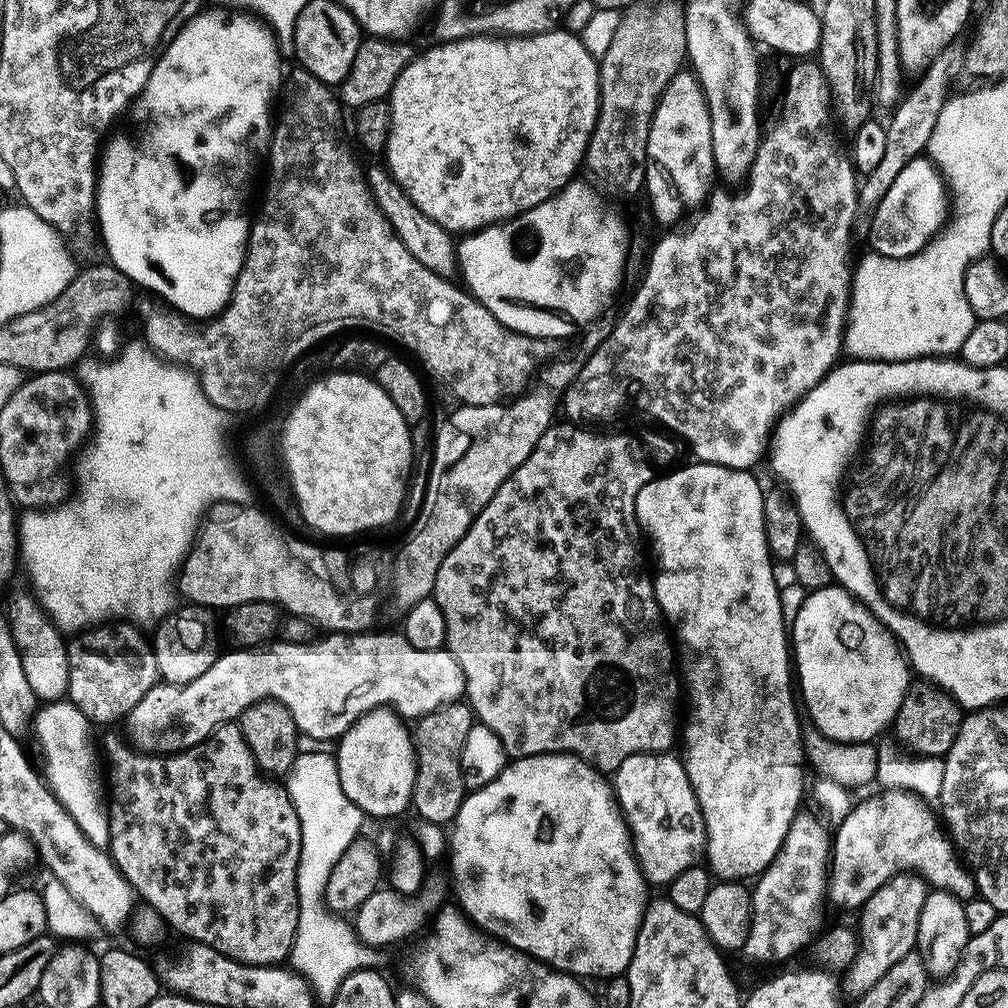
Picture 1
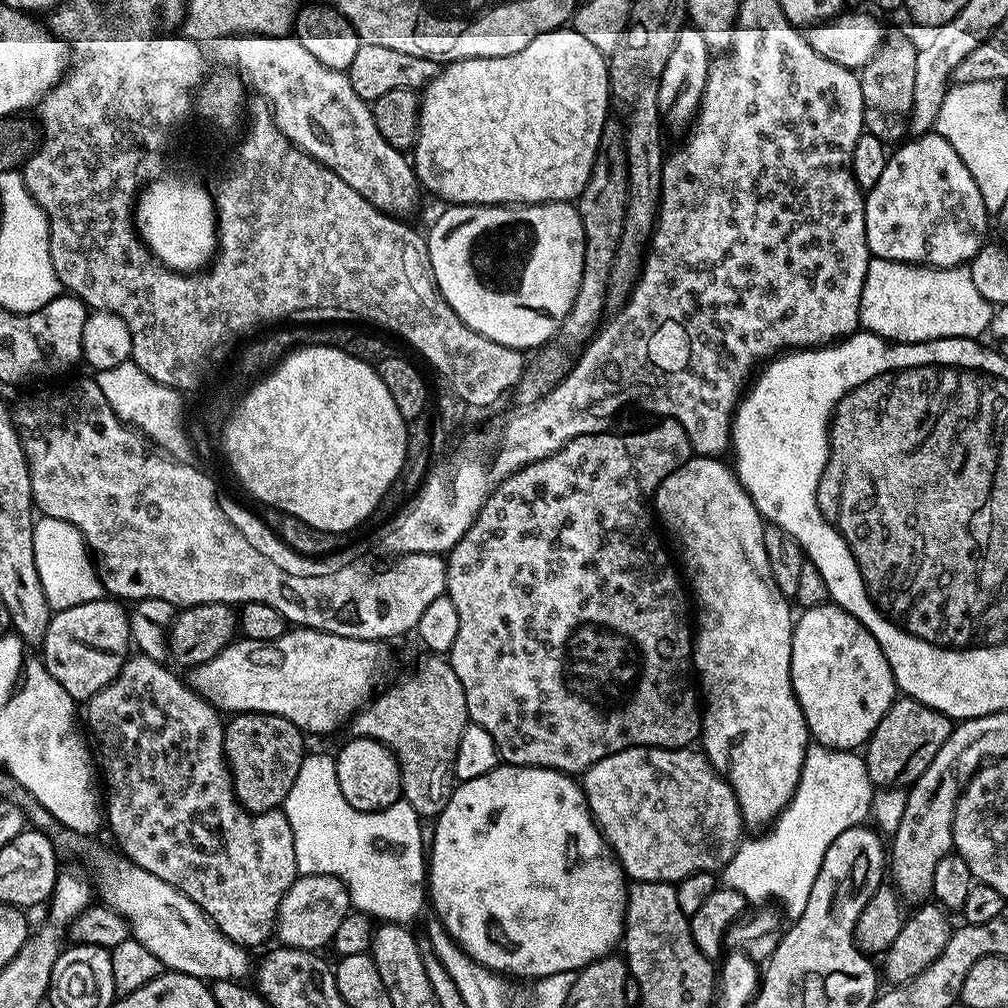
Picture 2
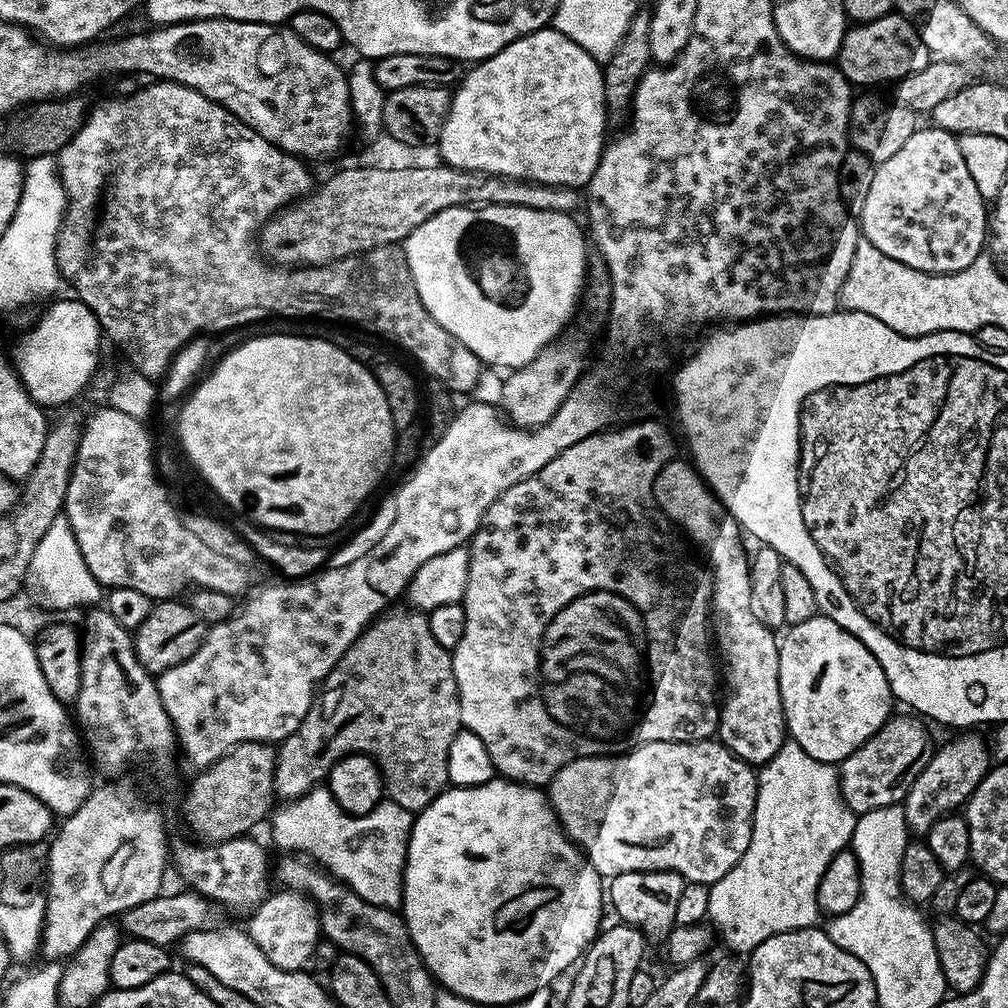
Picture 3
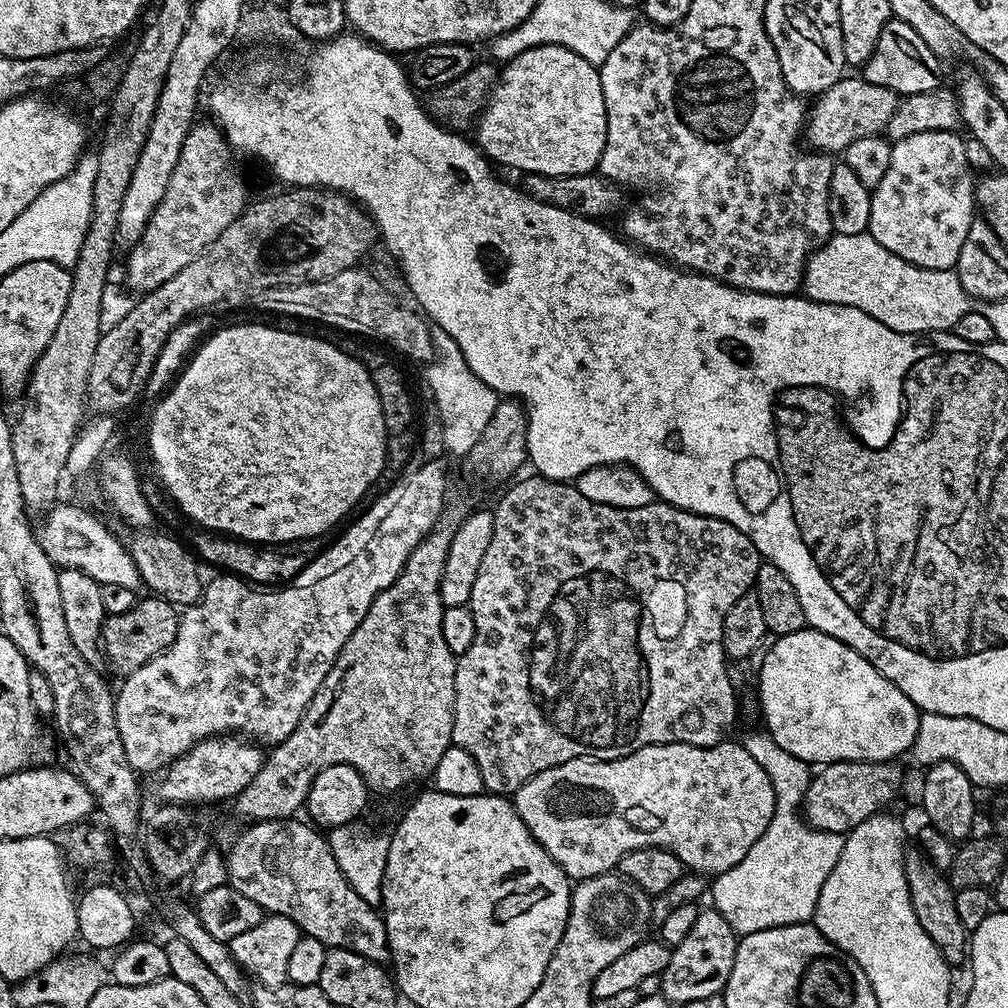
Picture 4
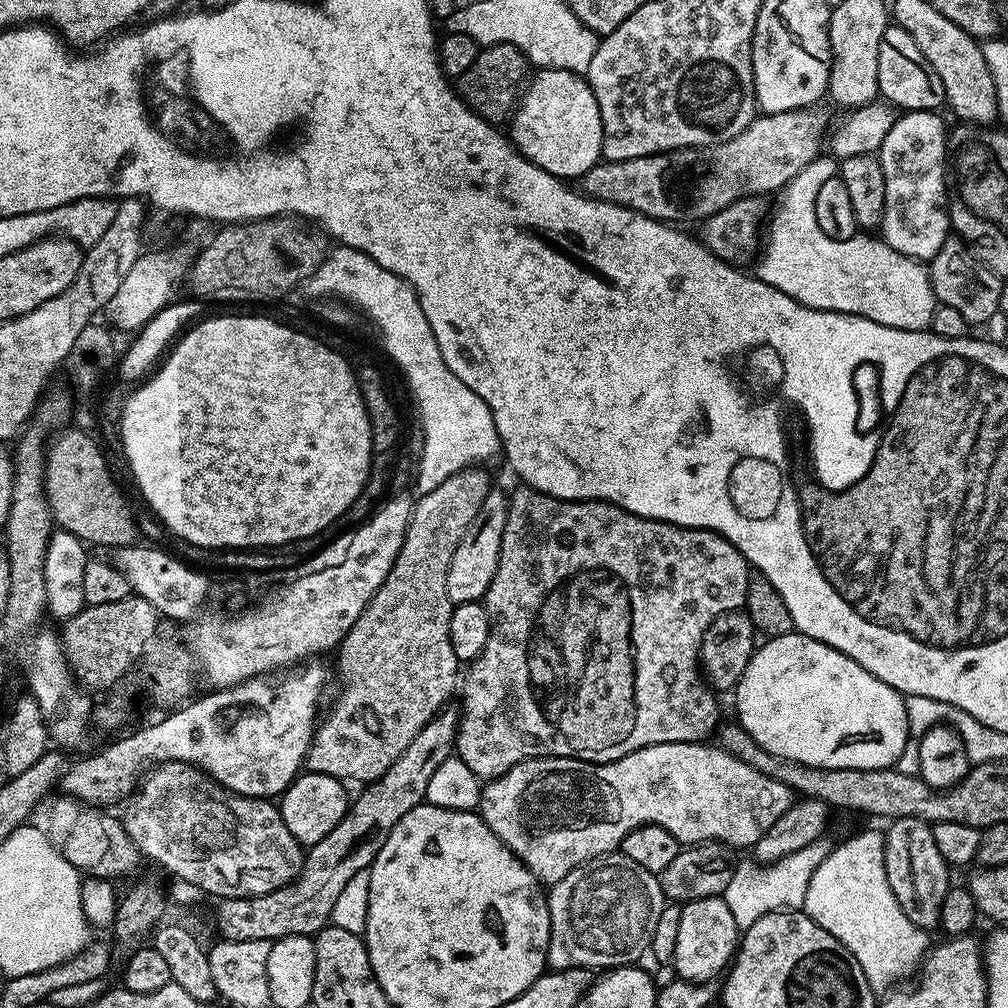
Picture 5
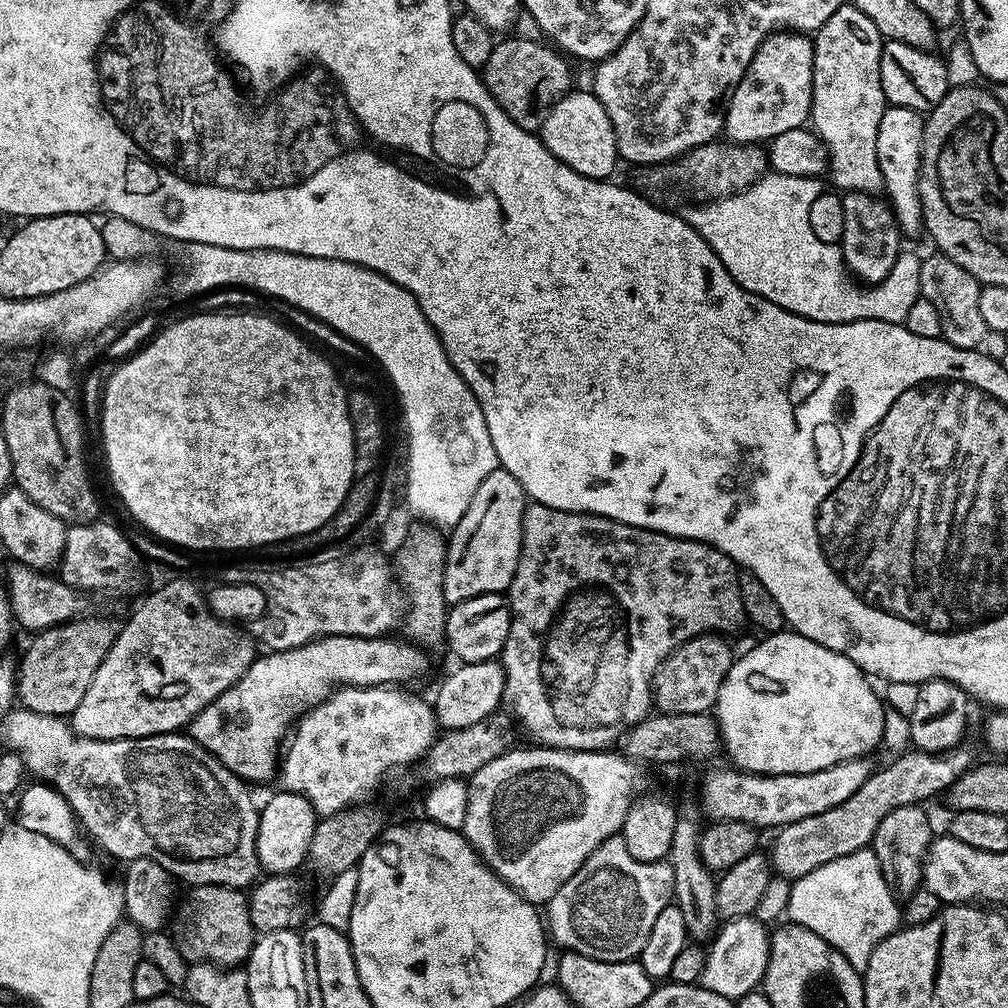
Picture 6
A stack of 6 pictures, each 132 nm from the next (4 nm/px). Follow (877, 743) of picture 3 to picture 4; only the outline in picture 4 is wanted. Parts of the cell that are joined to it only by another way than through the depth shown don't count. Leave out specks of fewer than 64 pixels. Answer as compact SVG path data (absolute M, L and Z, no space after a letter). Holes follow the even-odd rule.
M839 760L833 764L825 764L820 772L808 781L808 789L804 795L802 815L813 828L823 832L838 832L847 834L858 827L866 818L877 815L883 804L888 804L892 799L901 795L900 784L904 780L905 769L899 768L899 763L891 760Z

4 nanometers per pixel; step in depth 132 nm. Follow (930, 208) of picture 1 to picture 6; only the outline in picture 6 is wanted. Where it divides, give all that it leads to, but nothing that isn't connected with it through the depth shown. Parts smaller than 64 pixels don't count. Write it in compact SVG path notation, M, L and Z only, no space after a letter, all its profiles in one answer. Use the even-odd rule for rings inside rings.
M888 106L878 126L878 166L882 170L884 192L896 224L905 237L924 232L924 215L918 190L924 121L925 117L914 109Z

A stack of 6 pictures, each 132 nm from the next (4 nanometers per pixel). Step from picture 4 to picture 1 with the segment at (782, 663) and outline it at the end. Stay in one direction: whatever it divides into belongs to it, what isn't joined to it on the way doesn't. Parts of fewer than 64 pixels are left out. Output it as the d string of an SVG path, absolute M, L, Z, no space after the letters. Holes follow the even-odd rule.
M829 586L820 588L817 592L808 592L805 600L801 602L800 609L796 612L796 617L790 620L790 644L794 649L794 672L798 677L798 692L802 697L802 704L808 707L808 716L811 727L830 740L835 740L842 744L866 744L875 741L875 736L883 730L884 727L891 725L895 721L898 710L902 706L904 696L910 687L910 665L896 639L883 624L877 620L876 616L864 604L861 604L855 595L852 596L844 588L836 588L837 586Z

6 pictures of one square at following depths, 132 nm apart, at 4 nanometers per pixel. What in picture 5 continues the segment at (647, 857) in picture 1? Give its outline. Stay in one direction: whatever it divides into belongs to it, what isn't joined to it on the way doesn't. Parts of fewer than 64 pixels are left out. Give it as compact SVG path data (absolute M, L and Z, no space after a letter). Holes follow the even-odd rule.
M697 742L694 744L655 744L646 746L642 750L634 750L617 760L611 760L608 764L591 764L589 760L575 760L569 756L542 756L538 760L523 760L518 766L514 766L506 774L502 774L496 780L489 780L483 785L480 794L480 807L478 809L480 817L494 830L494 834L502 841L510 851L518 857L522 863L527 866L534 875L537 876L545 885L551 886L557 884L563 876L570 874L570 870L587 864L601 856L615 853L619 849L622 838L630 834L630 830L641 828L647 824L657 824L662 826L662 830L670 830L674 838L682 846L691 846L694 844L723 844L732 850L737 848L751 849L786 814L786 810L794 803L794 793L792 789L782 786L774 778L766 778L766 774L758 774L754 766L746 766L734 754L727 752L725 748L713 746L708 742Z

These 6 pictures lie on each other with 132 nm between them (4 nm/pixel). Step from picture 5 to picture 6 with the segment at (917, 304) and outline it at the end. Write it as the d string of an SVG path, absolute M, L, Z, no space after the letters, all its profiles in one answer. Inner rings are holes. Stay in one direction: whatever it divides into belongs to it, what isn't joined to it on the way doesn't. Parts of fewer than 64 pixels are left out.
M769 171L746 190L736 192L733 196L724 196L720 200L696 202L682 212L683 218L718 254L722 266L747 292L758 294L782 310L810 318L814 322L827 324L845 324L859 320L877 320L891 324L903 324L910 306L920 295L920 262L921 257L908 250L901 251L894 266L882 281L865 286L850 275L844 265L843 254L839 244L821 242L810 230L811 191L804 192L814 184L810 177L791 177Z

